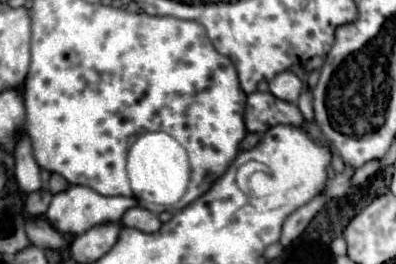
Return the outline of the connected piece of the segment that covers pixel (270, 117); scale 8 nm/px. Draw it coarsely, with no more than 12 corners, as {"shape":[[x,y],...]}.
{"shape":[[270,91],[246,101],[246,127],[266,133],[274,125],[302,127],[296,103]]}

